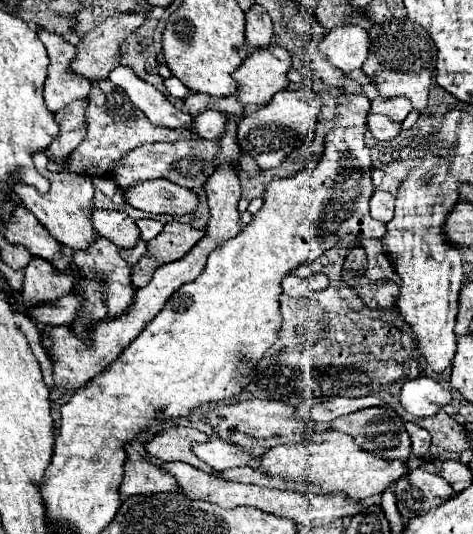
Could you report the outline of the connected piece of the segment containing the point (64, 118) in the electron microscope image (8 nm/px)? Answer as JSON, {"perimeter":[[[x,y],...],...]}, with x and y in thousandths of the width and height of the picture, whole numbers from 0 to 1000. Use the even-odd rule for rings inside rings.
{"perimeter":[[[156,189],[135,208],[114,215],[114,223],[127,238],[127,249],[123,249],[123,260],[110,264],[110,272],[101,275],[101,287],[114,294],[118,309],[131,309],[135,298],[148,290],[148,283],[156,275],[165,275],[169,264],[178,264],[178,257],[182,257],[178,204],[182,204],[178,189],[173,193]]]}

